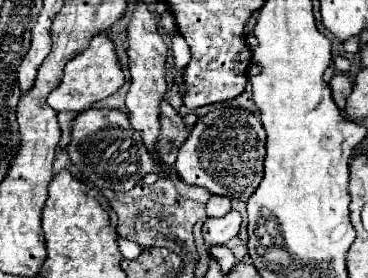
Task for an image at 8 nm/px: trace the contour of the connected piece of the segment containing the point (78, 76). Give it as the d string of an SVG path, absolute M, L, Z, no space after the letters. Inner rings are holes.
M98 34L90 40L84 52L80 52L66 64L60 86L52 90L48 96L48 106L54 108L56 112L82 112L82 110L88 110L94 102L104 100L110 94L118 92L122 84L124 84L124 74L114 54L112 40L106 34Z

